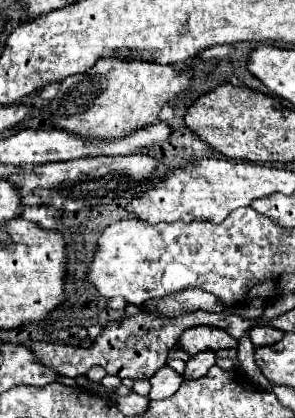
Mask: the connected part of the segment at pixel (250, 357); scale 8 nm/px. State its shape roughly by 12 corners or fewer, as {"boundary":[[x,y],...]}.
{"boundary":[[249,331],[239,339],[237,359],[247,377],[266,389],[269,381],[255,363]]}

